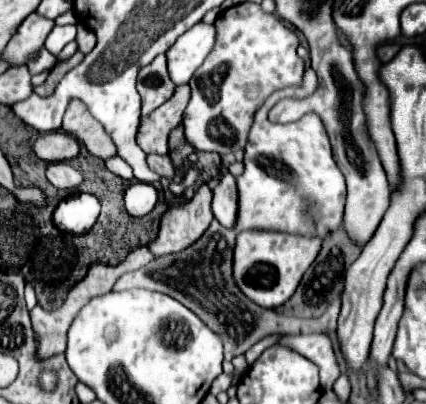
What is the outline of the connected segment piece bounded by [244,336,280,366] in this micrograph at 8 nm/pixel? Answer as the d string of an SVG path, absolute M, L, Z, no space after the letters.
M268 336L268 338L260 340L258 344L254 344L254 348L250 348L250 350L244 354L244 356L246 356L246 362L248 362L248 366L252 366L252 364L258 360L258 356L260 356L260 354L262 354L266 348L274 346L278 338L280 338L280 336Z

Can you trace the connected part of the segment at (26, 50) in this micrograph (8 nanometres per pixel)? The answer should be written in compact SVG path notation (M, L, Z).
M30 14L20 24L16 36L12 36L2 58L8 60L10 64L26 64L26 58L36 56L36 52L44 46L44 40L52 28L54 28L54 20L42 18L38 14Z

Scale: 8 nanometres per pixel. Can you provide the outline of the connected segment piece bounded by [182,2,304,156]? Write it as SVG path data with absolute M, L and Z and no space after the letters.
M236 4L224 10L214 26L218 40L214 52L190 80L192 98L182 126L188 142L196 150L224 156L244 150L254 114L272 92L302 84L304 60L296 54L296 34L274 14L266 14L260 4Z

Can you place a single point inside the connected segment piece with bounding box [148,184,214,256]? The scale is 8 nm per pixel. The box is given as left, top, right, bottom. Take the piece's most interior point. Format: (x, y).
(180, 227)

